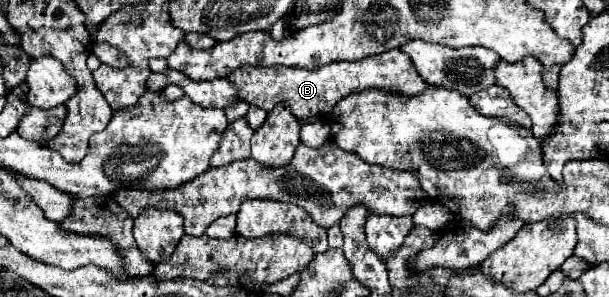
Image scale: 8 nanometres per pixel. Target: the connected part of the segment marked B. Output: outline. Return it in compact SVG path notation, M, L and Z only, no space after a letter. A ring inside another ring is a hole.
M389 50L357 62L329 62L317 70L305 70L299 66L241 66L239 70L233 70L227 80L237 88L237 98L267 112L279 102L289 102L293 114L301 122L323 118L337 104L337 100L371 86L397 90L399 94L419 94L427 86L421 76L417 76L409 56L401 50Z

